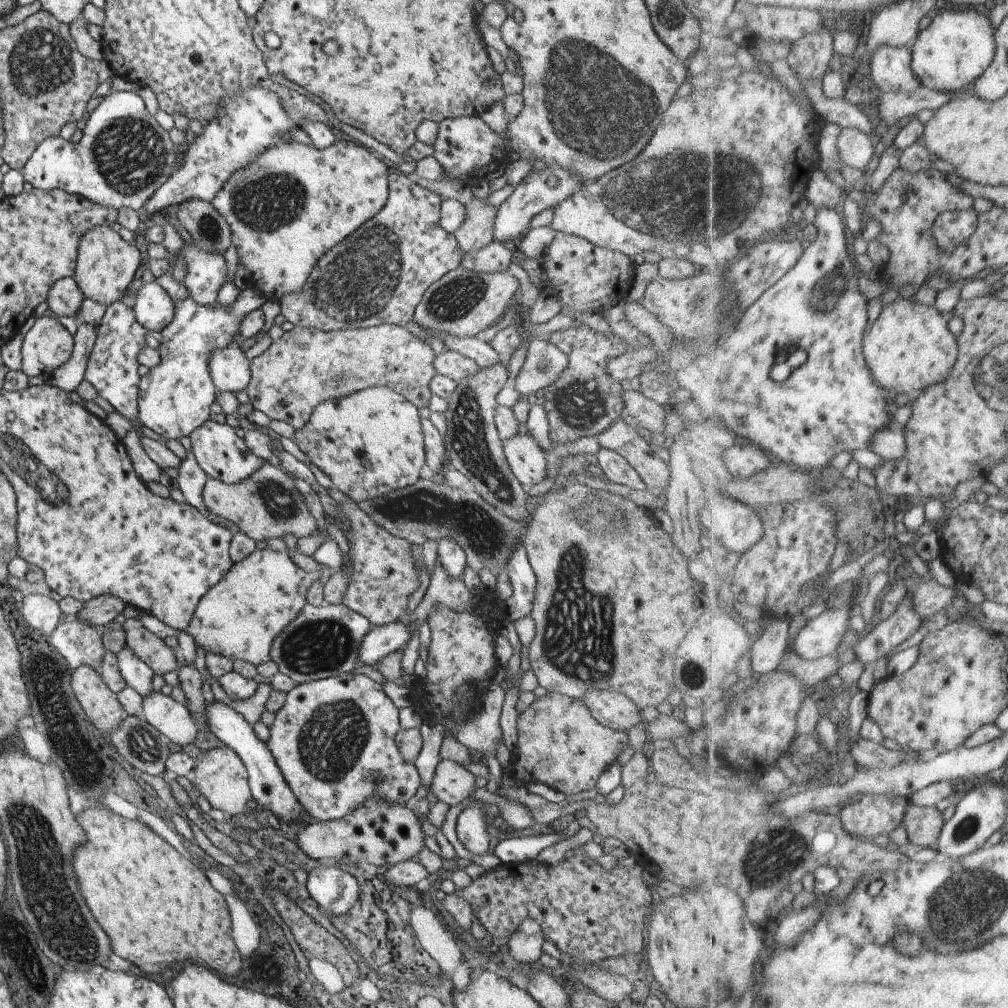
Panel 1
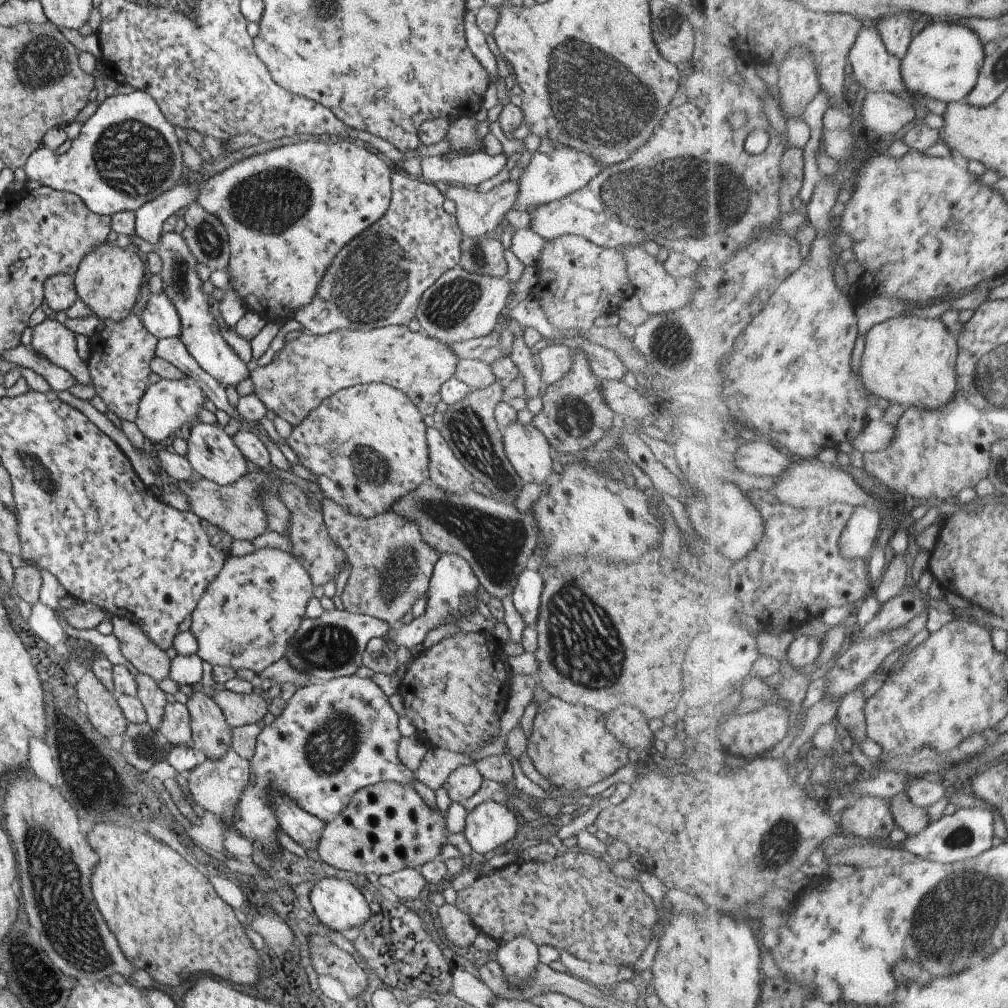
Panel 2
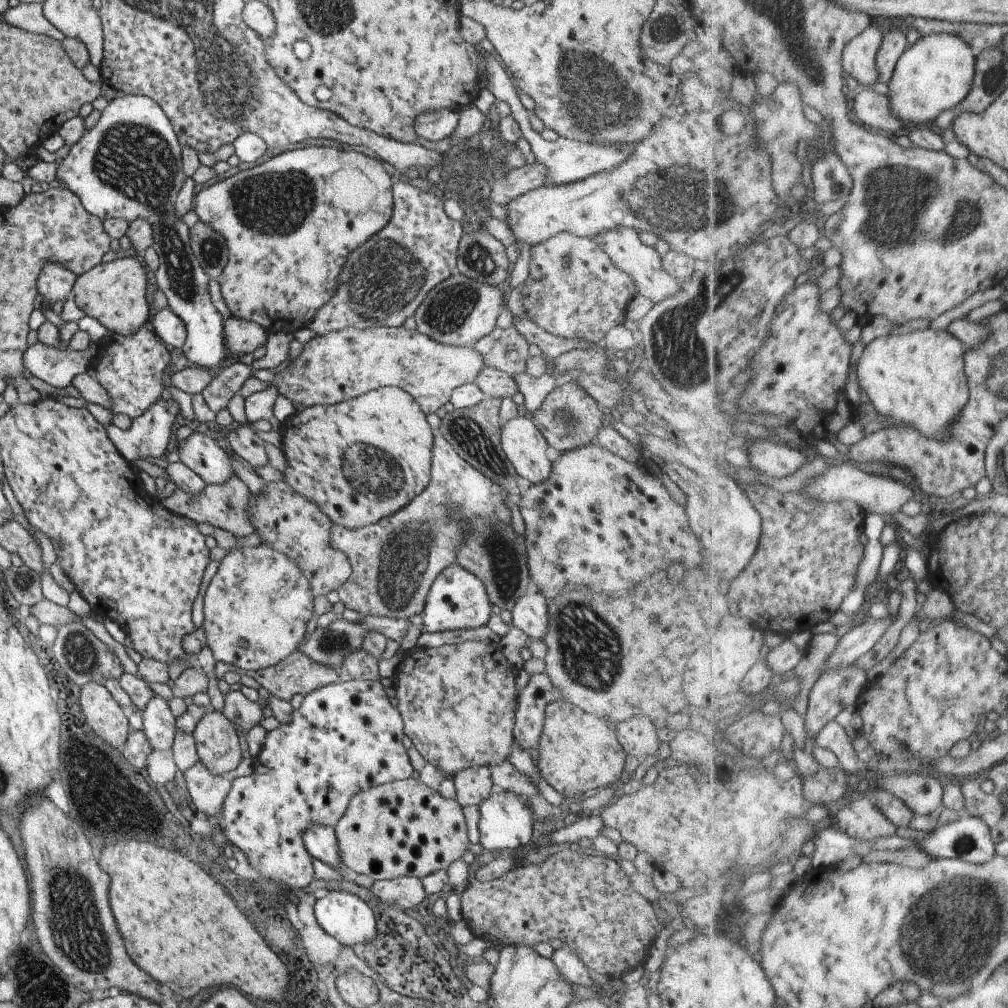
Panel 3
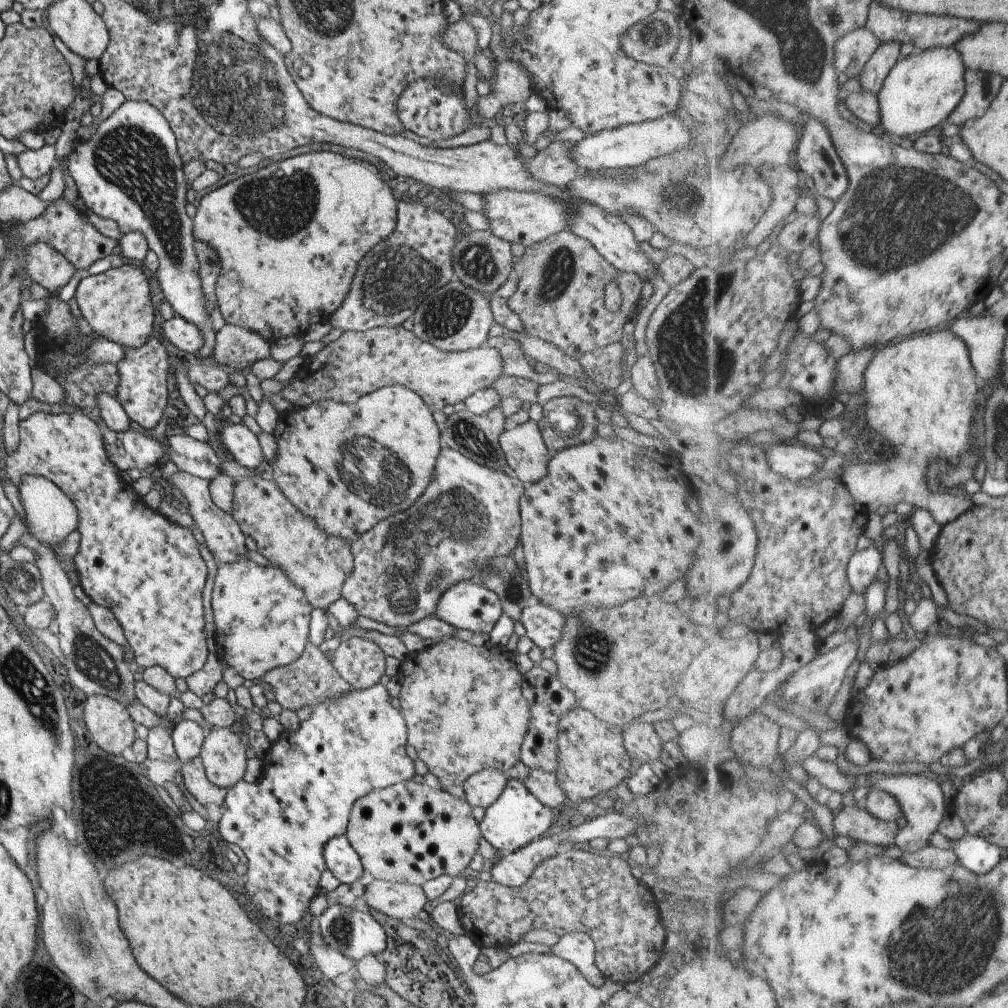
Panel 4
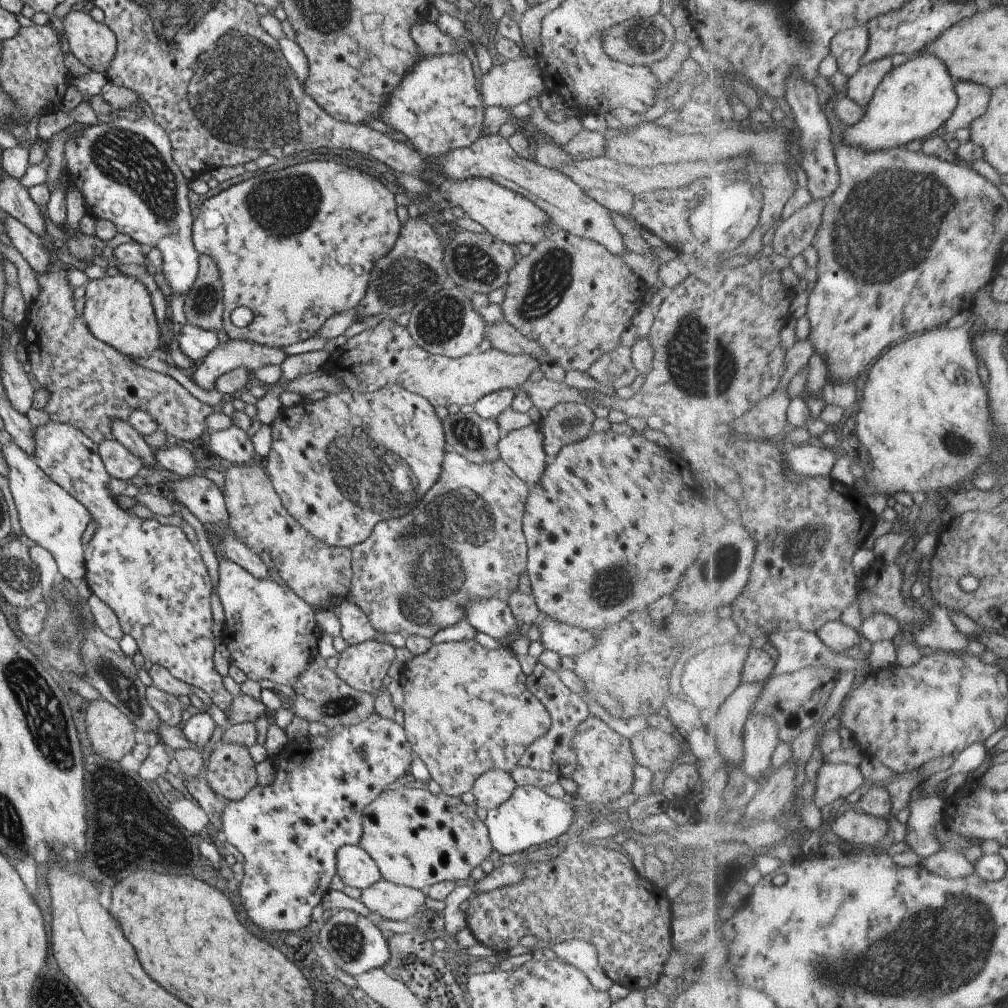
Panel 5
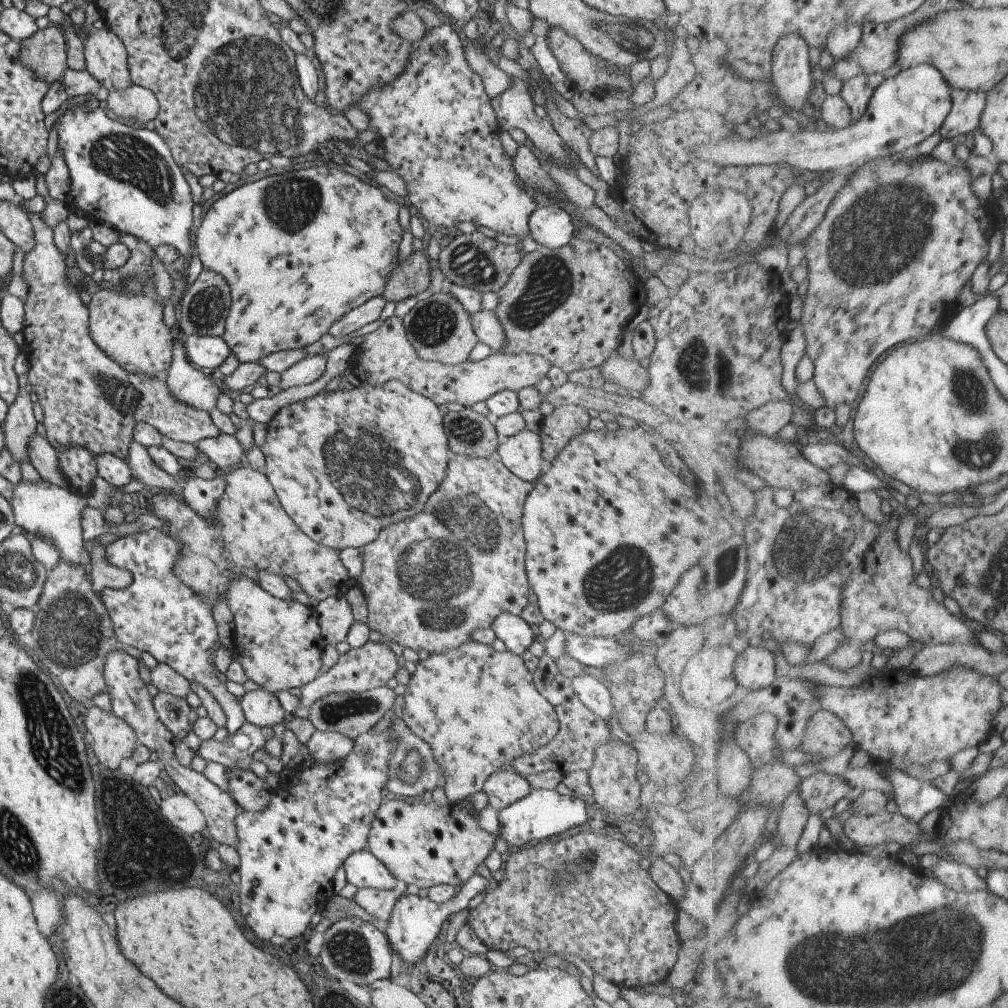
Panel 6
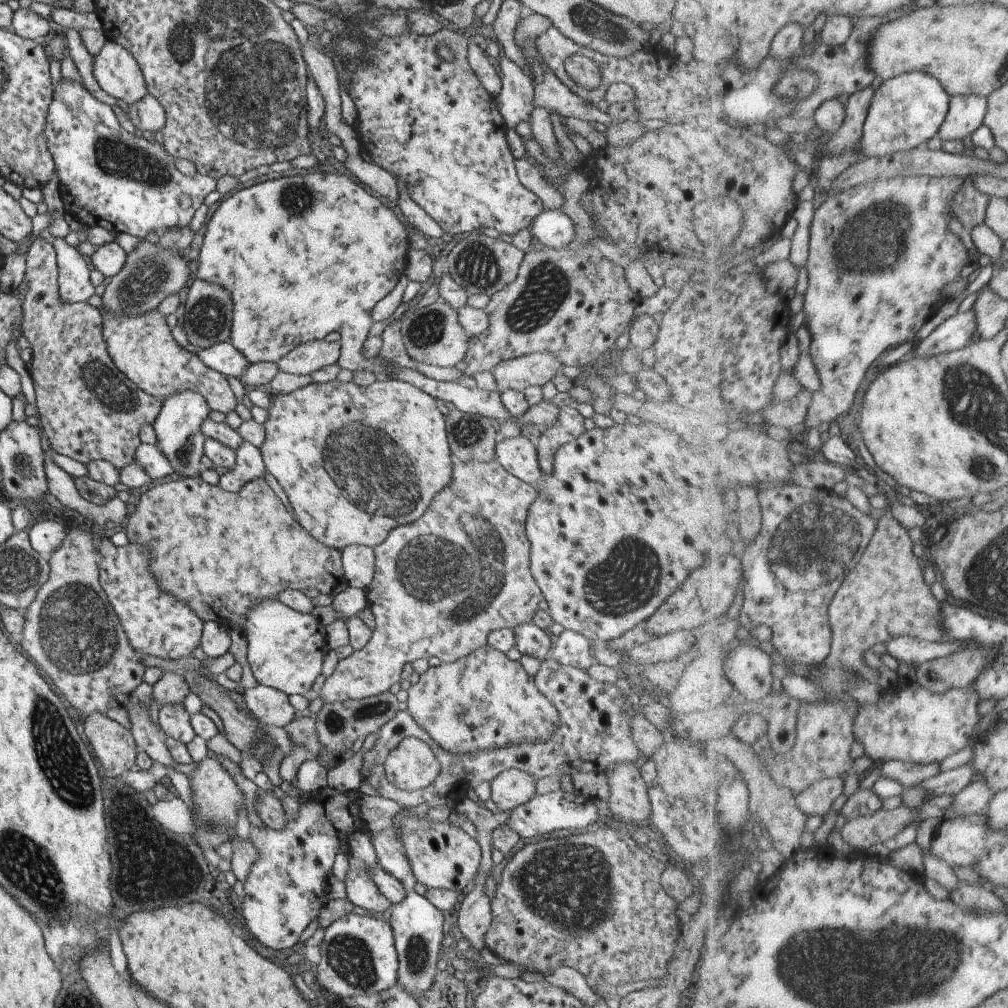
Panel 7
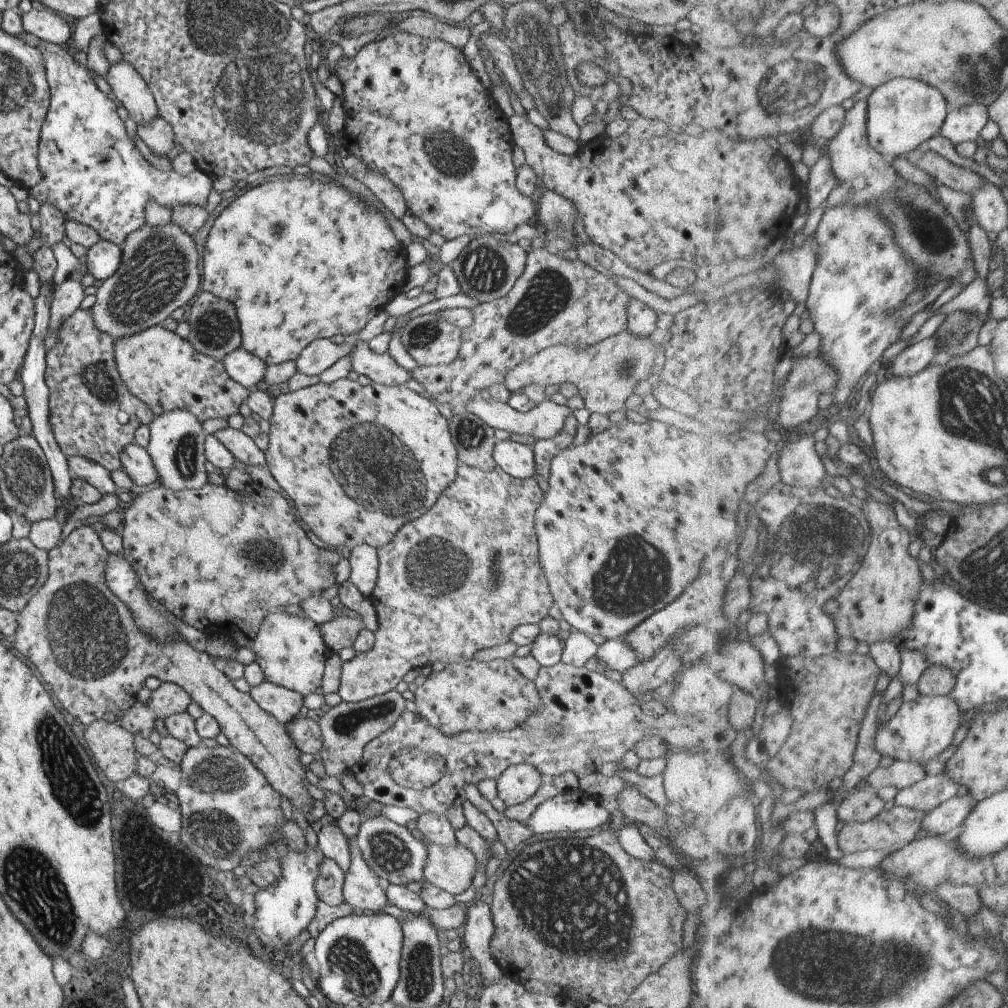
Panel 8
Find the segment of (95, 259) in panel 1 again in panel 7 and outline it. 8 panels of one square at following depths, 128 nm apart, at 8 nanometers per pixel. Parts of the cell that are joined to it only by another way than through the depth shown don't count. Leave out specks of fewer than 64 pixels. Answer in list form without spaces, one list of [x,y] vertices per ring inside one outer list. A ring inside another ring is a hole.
[[[93,293],[87,302],[100,312],[102,319],[102,335],[106,349],[113,364],[139,390],[163,402],[167,397],[181,391],[192,390],[203,397],[210,411],[226,414],[235,408],[235,398],[225,375],[210,369],[196,354],[195,350],[181,347],[175,343],[164,316],[158,311],[136,317],[113,317],[101,308],[100,296]]]

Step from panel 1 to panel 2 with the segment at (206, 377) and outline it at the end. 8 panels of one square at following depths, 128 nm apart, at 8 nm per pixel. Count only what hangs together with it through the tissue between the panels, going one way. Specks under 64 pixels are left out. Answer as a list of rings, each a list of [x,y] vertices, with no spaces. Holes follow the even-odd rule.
[[[183,373],[183,378],[177,380],[159,378],[154,384],[149,384],[145,389],[143,396],[139,399],[136,417],[132,420],[133,424],[139,429],[139,432],[145,436],[153,448],[157,442],[163,442],[165,438],[173,435],[173,432],[184,424],[192,426],[198,422],[197,412],[204,408],[206,397],[197,382]]]

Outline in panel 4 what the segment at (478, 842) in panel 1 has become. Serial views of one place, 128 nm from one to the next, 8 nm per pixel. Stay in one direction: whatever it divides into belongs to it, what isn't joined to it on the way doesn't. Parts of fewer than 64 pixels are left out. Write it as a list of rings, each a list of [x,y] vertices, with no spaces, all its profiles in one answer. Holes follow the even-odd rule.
[[[508,779],[497,800],[486,806],[478,827],[480,836],[493,848],[504,853],[512,853],[530,842],[539,840],[541,834],[547,831],[551,824],[555,827],[558,822],[564,821],[564,814],[564,810],[556,811],[541,804],[521,781]]]

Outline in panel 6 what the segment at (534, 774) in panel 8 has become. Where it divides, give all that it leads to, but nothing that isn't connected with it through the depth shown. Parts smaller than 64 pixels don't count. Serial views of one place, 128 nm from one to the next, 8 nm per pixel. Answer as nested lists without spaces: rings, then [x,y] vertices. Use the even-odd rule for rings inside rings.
[[[505,769],[489,774],[482,787],[482,792],[487,796],[487,804],[495,811],[502,810],[515,800],[523,798],[529,790],[525,777]]]

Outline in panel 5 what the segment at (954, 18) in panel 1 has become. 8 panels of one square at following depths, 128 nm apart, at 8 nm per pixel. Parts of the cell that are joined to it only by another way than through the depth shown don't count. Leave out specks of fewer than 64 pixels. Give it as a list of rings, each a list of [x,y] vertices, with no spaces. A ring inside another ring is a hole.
[[[913,55],[882,80],[865,116],[845,129],[840,138],[869,152],[896,149],[913,140],[924,142],[954,115],[959,102],[956,82],[939,57]]]

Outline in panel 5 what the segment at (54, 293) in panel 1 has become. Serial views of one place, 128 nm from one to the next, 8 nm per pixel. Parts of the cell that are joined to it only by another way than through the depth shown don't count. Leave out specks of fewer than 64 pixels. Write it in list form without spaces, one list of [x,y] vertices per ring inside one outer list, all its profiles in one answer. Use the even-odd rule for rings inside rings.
[[[5,216],[4,234],[8,237],[10,245],[23,257],[31,270],[41,274],[47,270],[50,250],[45,248],[42,240],[30,232],[21,222],[17,222],[13,216]]]

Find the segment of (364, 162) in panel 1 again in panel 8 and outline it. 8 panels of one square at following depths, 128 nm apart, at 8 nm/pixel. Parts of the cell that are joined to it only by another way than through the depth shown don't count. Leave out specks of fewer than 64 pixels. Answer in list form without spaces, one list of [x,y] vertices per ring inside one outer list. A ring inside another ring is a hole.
[[[294,176],[284,180],[271,180],[251,188],[219,212],[205,240],[200,267],[203,281],[200,284],[203,291],[217,298],[223,298],[234,306],[240,330],[240,348],[257,356],[266,365],[278,365],[285,361],[295,361],[303,348],[314,340],[328,339],[335,334],[346,336],[361,330],[395,295],[402,292],[407,272],[404,252],[405,247],[395,238],[390,224],[383,215],[367,207],[358,197],[350,195],[344,188],[335,186],[333,182],[322,184],[318,180],[311,180],[310,177],[298,180]],[[356,342],[354,343],[353,348],[351,348],[352,357],[351,357],[351,368],[358,375],[364,374],[368,376],[373,383],[387,386],[397,386],[403,385],[406,380],[412,378],[410,371],[401,368],[395,360],[390,360],[385,358],[385,356],[378,355],[373,353],[368,349],[367,342]],[[492,398],[490,403],[484,399],[471,400],[463,404],[462,410],[478,413],[488,421],[489,429],[501,428],[511,434],[529,434],[535,439],[554,437],[561,430],[564,420],[572,414],[565,405],[557,405],[549,399],[536,403],[524,413]]]

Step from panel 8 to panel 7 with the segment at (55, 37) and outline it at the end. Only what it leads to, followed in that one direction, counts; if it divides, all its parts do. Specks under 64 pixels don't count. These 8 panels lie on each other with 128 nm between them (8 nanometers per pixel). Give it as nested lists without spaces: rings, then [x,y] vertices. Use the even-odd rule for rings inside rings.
[[[20,7],[13,12],[11,26],[17,36],[32,41],[45,40],[48,35],[57,30],[50,20],[42,18],[28,7]]]

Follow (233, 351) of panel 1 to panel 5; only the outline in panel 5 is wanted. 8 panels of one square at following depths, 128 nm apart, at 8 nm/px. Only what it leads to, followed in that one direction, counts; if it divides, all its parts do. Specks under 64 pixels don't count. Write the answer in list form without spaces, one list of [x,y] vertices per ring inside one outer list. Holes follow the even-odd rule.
[[[139,109],[129,113],[120,113],[113,121],[109,121],[105,124],[99,122],[93,124],[93,126],[84,127],[77,138],[67,140],[64,145],[63,157],[68,186],[73,186],[73,188],[77,188],[77,190],[81,192],[85,212],[95,219],[102,219],[111,222],[111,224],[115,226],[116,233],[123,236],[129,236],[129,238],[131,238],[131,240],[136,244],[147,245],[149,248],[157,248],[157,250],[161,252],[162,256],[159,271],[170,287],[171,296],[178,294],[185,299],[186,294],[189,292],[189,288],[191,288],[191,284],[193,284],[198,272],[198,255],[192,244],[192,218],[188,206],[189,202],[187,200],[188,181],[181,175],[179,168],[177,168],[173,163],[171,157],[171,146],[165,130],[159,126],[159,124],[155,124],[153,120],[147,118],[147,116],[145,116],[143,112],[140,112]]]

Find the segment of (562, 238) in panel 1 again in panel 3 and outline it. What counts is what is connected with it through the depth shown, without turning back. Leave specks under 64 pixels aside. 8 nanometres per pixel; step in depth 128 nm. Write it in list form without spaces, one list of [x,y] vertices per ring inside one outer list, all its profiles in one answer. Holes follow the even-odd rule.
[[[567,231],[555,233],[547,240],[534,244],[529,258],[528,275],[524,287],[520,288],[523,316],[553,336],[583,341],[587,345],[602,344],[607,330],[622,324],[626,304],[638,293],[632,278],[619,270],[589,237],[578,237]]]

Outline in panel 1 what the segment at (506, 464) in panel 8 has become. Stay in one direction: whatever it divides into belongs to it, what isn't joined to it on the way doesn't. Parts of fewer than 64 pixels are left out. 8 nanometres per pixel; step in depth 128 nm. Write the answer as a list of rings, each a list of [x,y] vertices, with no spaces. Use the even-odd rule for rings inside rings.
[[[515,434],[502,442],[507,467],[523,488],[539,484],[545,475],[545,452],[529,434]]]

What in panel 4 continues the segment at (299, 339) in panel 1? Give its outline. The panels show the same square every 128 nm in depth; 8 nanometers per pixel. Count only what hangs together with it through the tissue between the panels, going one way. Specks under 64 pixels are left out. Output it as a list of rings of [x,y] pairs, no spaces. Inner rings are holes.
[[[402,325],[375,327],[364,331],[344,331],[326,347],[327,358],[315,370],[301,378],[291,378],[291,384],[280,395],[295,407],[295,400],[305,394],[313,401],[334,400],[355,402],[360,396],[389,385],[401,385],[412,390],[430,412],[447,404],[463,402],[475,391],[491,387],[502,372],[504,362],[493,347],[479,346],[466,351],[445,352],[419,340]]]

